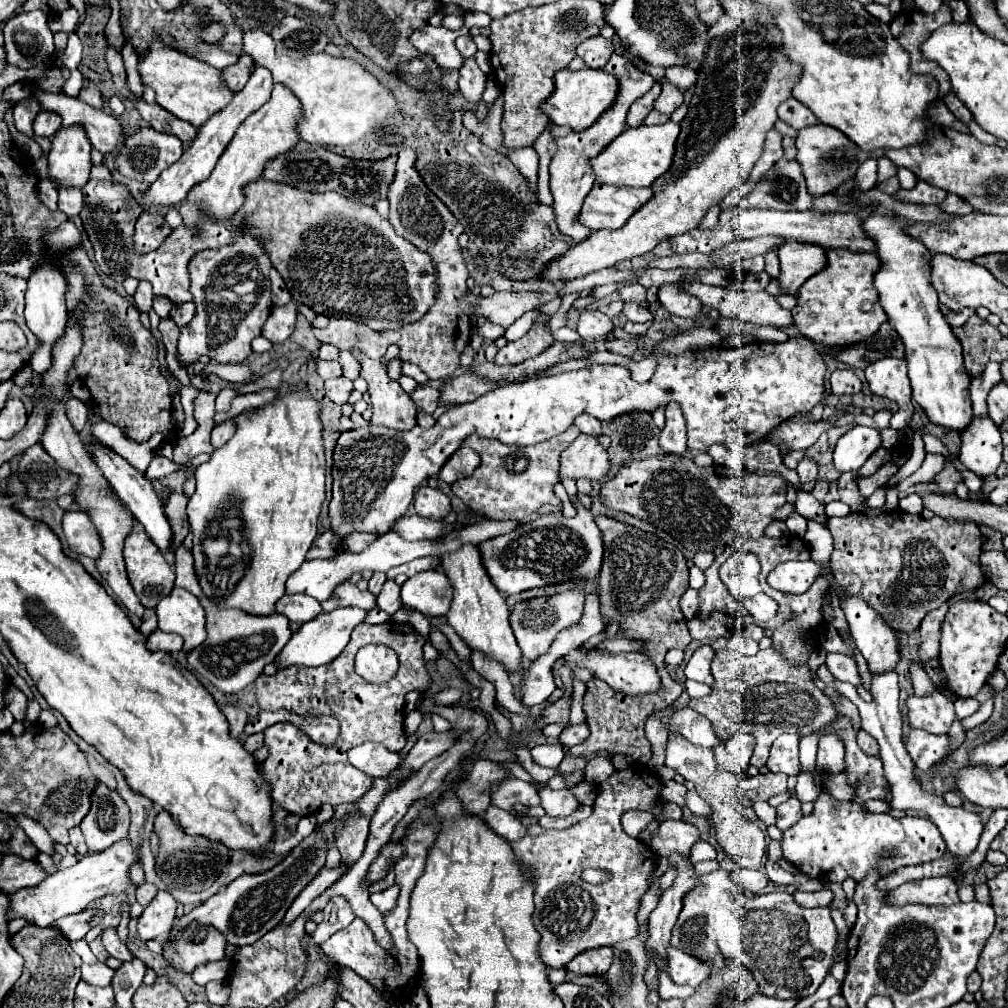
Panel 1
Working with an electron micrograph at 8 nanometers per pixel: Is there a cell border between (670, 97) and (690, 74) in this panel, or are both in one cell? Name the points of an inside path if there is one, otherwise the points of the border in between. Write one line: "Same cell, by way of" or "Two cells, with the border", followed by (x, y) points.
Two cells, with the border (665, 78), (669, 80), (669, 82), (671, 82), (672, 85), (675, 85), (677, 88), (679, 88), (679, 90), (684, 94)

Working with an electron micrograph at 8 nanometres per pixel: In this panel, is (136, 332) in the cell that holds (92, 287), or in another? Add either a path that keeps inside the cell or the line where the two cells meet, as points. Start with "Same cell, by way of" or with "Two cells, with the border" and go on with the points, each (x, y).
Same cell, by way of (109, 302)

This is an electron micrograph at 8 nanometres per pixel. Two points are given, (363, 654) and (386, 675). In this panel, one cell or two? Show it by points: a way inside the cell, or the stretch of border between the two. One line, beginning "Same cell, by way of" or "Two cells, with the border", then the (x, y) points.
Same cell, by way of (385, 676)

